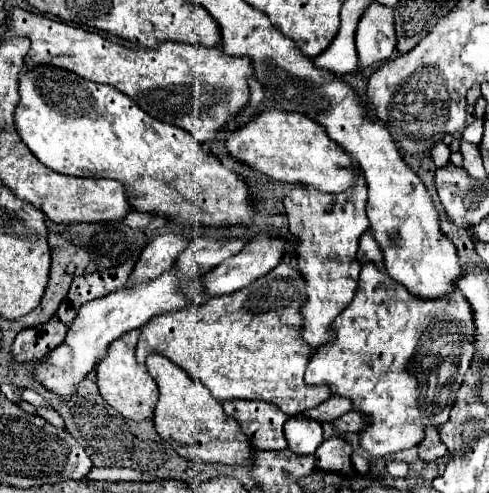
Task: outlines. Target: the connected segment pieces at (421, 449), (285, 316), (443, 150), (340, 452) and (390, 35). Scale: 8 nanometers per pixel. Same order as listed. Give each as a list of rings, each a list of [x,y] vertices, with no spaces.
[[[429,426],[429,430],[425,430],[425,436],[427,438],[421,442],[421,446],[417,446],[419,458],[429,462],[429,460],[439,460],[441,456],[447,454],[447,446],[441,442],[437,426]]]
[[[261,276],[247,288],[237,290],[233,294],[215,296],[201,306],[187,306],[177,312],[155,316],[149,324],[141,328],[135,358],[139,364],[145,364],[145,358],[149,354],[159,352],[161,356],[177,364],[181,370],[185,370],[193,380],[199,380],[203,386],[207,386],[213,398],[217,398],[219,402],[233,398],[263,400],[269,404],[277,404],[277,408],[281,408],[281,412],[285,412],[287,416],[301,414],[325,402],[325,398],[331,396],[325,384],[309,386],[303,382],[311,350],[299,338],[303,321],[302,316],[299,316],[301,302],[303,302],[301,294],[297,294],[297,290],[291,288],[281,288],[279,278]]]
[[[439,142],[439,144],[435,144],[435,146],[431,148],[431,158],[433,158],[433,162],[435,162],[437,168],[447,166],[447,164],[449,164],[449,156],[451,156],[451,150],[449,150],[449,146],[443,144],[443,142]]]
[[[333,436],[327,438],[315,452],[315,468],[323,472],[337,472],[343,476],[355,476],[355,468],[351,464],[351,444]]]
[[[371,2],[363,18],[359,20],[355,32],[355,46],[359,56],[359,68],[381,64],[391,58],[395,50],[395,26],[393,26],[393,8]]]

